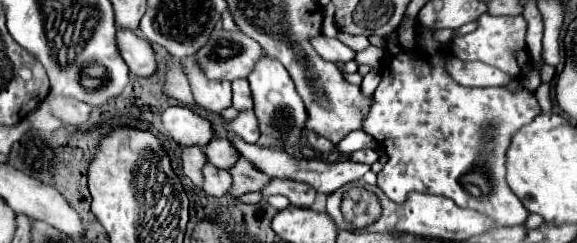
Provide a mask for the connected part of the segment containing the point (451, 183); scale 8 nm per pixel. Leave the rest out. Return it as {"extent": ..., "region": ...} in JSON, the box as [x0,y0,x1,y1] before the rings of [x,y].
{"extent":[363,17,541,227],"region":[[[403,17],[397,31],[387,35],[381,83],[373,93],[371,113],[363,121],[363,131],[375,139],[381,139],[389,155],[389,163],[385,163],[377,179],[377,187],[395,203],[403,203],[415,189],[421,193],[445,195],[459,207],[489,209],[489,217],[507,219],[507,225],[511,227],[523,225],[529,211],[521,205],[505,181],[505,151],[513,131],[521,129],[525,123],[531,123],[541,113],[535,93],[527,89],[511,91],[507,87],[475,89],[453,83],[445,71],[447,55],[449,47],[441,47],[441,43],[433,39],[433,29],[421,27],[417,19]]]}

